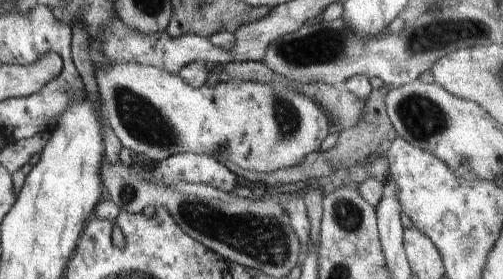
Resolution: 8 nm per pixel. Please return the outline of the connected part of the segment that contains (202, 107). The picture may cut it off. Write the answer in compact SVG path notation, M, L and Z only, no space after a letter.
M109 61L106 68L96 68L95 78L97 79L98 91L100 93L101 105L104 111L104 117L107 125L110 125L120 139L123 147L131 149L135 156L143 156L145 159L161 162L167 157L176 154L206 154L214 158L223 159L226 162L232 162L249 172L272 173L283 170L302 163L302 160L312 152L320 151L320 144L330 132L335 129L333 122L325 111L308 99L305 95L296 92L291 86L282 82L270 82L269 84L253 82L250 80L231 79L228 82L218 82L215 87L209 87L204 84L202 87L190 87L178 74L168 73L166 70L158 69L152 66L143 66L140 64Z

